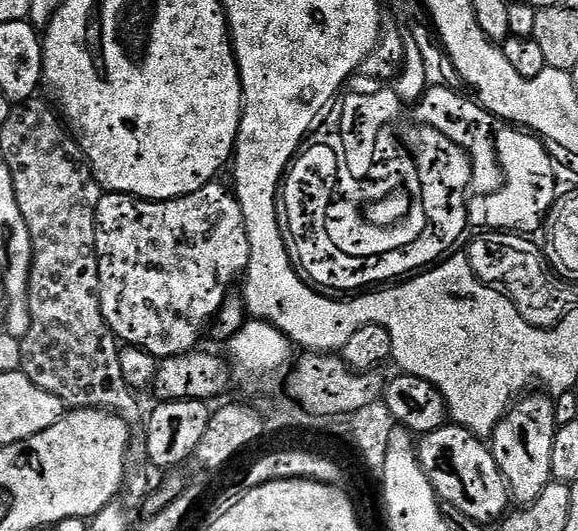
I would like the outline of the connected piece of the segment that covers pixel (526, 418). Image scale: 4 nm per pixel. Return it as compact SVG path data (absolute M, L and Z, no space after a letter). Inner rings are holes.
M528 392L520 396L499 421L495 432L489 438L491 454L497 459L497 467L507 480L514 504L519 507L532 505L541 495L541 491L545 491L545 487L553 480L551 459L557 428L555 402L546 392L538 392Z

